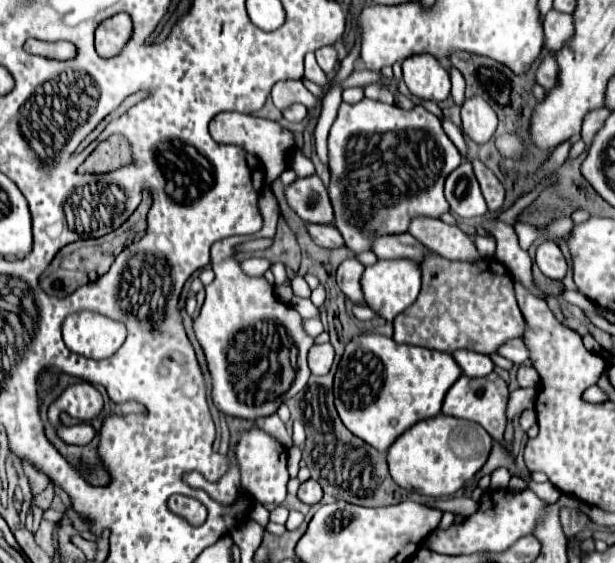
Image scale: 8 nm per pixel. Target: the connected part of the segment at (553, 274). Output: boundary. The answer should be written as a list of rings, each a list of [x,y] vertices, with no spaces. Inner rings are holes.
[[[543,242],[537,246],[537,266],[547,278],[563,280],[567,272],[567,262],[555,242]]]

